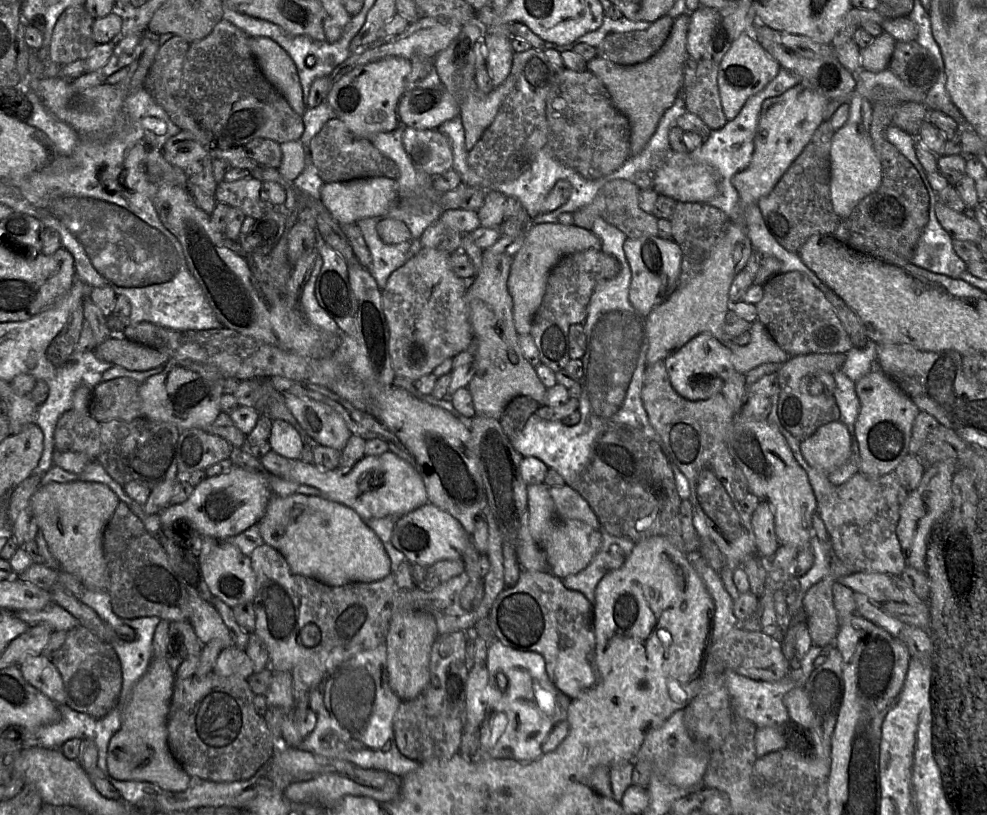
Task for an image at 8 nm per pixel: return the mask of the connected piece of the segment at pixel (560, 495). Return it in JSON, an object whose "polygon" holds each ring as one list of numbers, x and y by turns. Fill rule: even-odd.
{"polygon":[[568,485,550,487,556,515,562,520,580,520,595,530,601,529,600,521,588,502]]}

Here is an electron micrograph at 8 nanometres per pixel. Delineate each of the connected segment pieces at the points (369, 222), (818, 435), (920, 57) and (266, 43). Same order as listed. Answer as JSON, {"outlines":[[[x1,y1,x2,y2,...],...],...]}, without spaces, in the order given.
{"outlines":[[[393,206,384,216,363,218,356,222,371,254,372,262,368,271,382,290,391,274,410,259,408,257,410,241,399,244,385,244,377,233,376,227,381,220,385,218,394,219,391,214,392,210]],[[831,422,801,442,800,449,811,467,828,475,851,458,851,436,844,423]],[[915,40,897,41,887,68,905,85,924,93,938,78,936,59]],[[251,36,250,47,265,78,302,116,305,111,302,87,295,63,288,53,275,41,263,36]]]}

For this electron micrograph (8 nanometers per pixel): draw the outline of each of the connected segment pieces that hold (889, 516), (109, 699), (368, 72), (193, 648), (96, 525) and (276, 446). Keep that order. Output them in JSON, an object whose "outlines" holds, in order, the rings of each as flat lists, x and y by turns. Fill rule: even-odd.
{"outlines":[[[895,472,880,477,857,473,844,484,837,486,834,503,817,507,832,546,832,579,857,572,901,576,907,564,896,535,900,517,900,489,901,484]],[[83,625,67,632,63,645,51,655,50,660,63,680,64,705,93,718,104,717,118,705,123,684,118,656,108,642]],[[400,57,358,66,331,86,325,101,335,111,337,118,358,138,369,140,376,133,394,131,401,124,397,117,397,105,404,94,411,69,411,61]],[[189,621,170,622,168,628,169,656,176,656,181,661,189,656,200,656,202,645]],[[88,481,50,482,40,486,30,498,29,505,51,554,64,571,80,578,90,591,109,592,110,578,102,547,103,532,119,502,117,495,108,486]],[[273,420,268,439,270,450,291,461,300,459,304,444,299,432,288,422]]]}

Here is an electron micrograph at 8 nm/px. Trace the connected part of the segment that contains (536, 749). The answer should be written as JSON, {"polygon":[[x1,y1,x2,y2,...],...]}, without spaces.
{"polygon":[[496,641,489,646,487,710,480,726,479,750,475,758,534,761,554,751,569,733,568,708,571,698,550,680,544,657]]}

